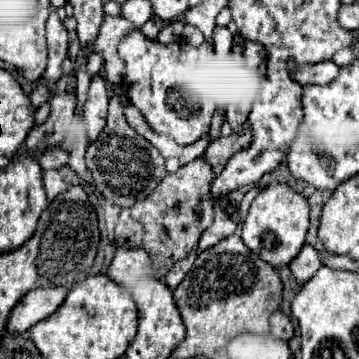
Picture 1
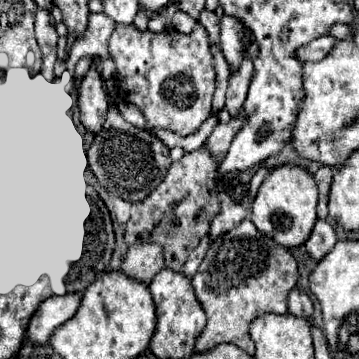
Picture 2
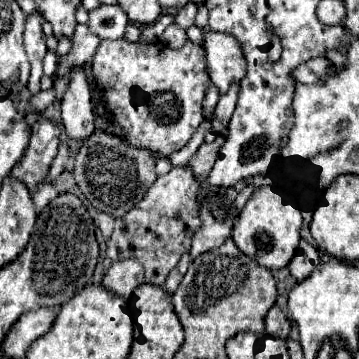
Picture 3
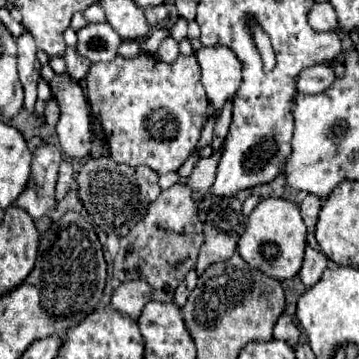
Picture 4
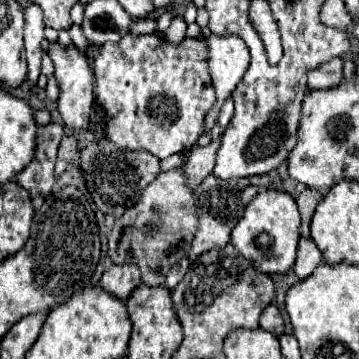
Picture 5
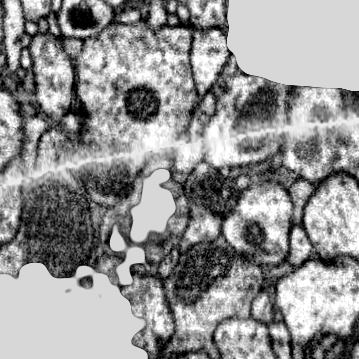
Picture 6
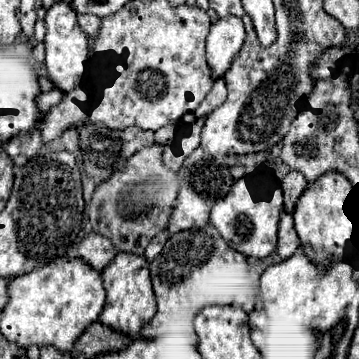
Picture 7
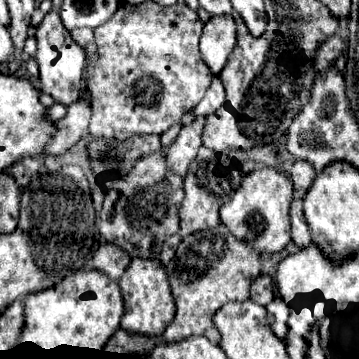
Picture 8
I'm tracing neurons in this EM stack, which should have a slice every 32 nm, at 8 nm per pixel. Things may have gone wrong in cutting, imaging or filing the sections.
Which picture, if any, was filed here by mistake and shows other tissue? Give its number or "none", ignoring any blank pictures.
none

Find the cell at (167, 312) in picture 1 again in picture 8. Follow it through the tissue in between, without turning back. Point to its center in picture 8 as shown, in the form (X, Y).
(149, 306)

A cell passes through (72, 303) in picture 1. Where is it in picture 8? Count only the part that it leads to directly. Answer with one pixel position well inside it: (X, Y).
(74, 320)

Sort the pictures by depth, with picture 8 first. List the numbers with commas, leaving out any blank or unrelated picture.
8, 7, 6, 5, 4, 3, 2, 1

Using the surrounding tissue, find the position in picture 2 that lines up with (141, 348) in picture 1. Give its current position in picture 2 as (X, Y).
(166, 341)

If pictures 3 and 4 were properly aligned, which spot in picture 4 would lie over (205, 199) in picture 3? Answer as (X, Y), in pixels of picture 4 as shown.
(208, 213)

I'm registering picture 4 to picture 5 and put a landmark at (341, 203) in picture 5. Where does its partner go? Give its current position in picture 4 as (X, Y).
(344, 207)

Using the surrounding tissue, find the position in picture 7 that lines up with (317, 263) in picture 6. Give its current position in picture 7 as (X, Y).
(304, 257)

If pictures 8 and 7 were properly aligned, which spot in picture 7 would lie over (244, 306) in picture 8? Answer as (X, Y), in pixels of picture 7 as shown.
(223, 310)

